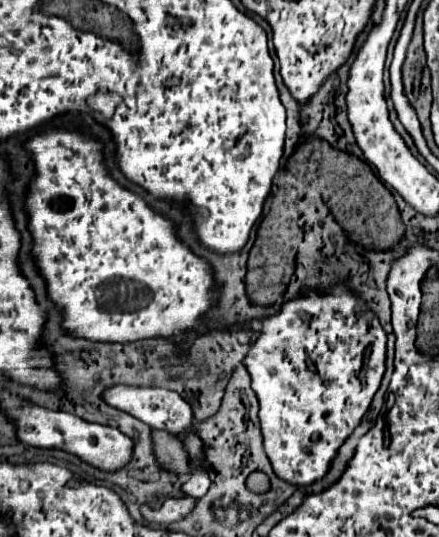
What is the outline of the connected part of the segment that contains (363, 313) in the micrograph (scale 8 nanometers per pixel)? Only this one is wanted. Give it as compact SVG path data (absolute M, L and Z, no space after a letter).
M338 284L338 286L332 286L332 288L322 290L322 292L318 292L318 290L306 292L306 294L298 296L298 298L294 298L294 300L282 304L280 312L276 312L274 316L254 318L254 320L248 324L248 328L250 328L252 332L260 332L258 338L256 338L256 342L254 342L254 346L248 350L248 354L244 356L242 362L244 362L244 366L246 366L248 372L250 372L252 390L254 390L254 394L256 394L258 402L260 402L260 412L258 412L258 416L260 416L260 428L262 428L262 436L264 436L266 454L268 454L268 458L270 458L270 462L272 462L274 472L276 472L280 478L284 478L284 480L288 480L288 482L292 482L292 484L296 484L296 486L308 486L308 484L312 484L314 480L320 480L320 478L328 472L330 462L332 462L332 458L336 456L336 450L338 450L338 448L344 444L344 440L354 432L354 428L360 424L362 416L364 416L366 410L370 408L370 402L372 402L374 394L378 392L380 382L382 382L382 376L384 376L384 370L386 370L386 332L384 332L384 328L382 328L378 316L376 316L376 314L366 306L366 302L364 302L362 298L358 298L358 296L350 290L350 286L346 286L346 284Z

